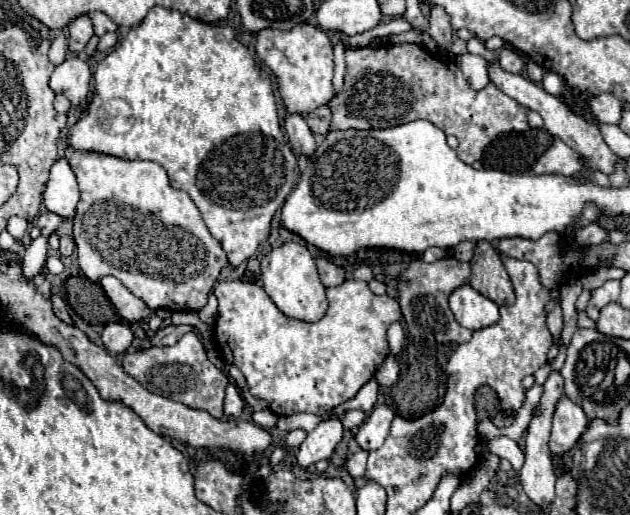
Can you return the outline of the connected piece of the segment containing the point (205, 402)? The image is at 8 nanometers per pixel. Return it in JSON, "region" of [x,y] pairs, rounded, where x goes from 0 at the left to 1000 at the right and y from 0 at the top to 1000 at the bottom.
{"region":[[[308,647],[292,650],[273,674],[238,674],[229,682],[216,682],[210,689],[200,685],[194,697],[194,713],[225,751],[232,751],[248,767],[292,783],[305,794],[324,794],[343,814],[352,814],[356,806],[352,783],[356,783],[356,759],[362,751],[362,732],[330,701],[327,678]]]}

